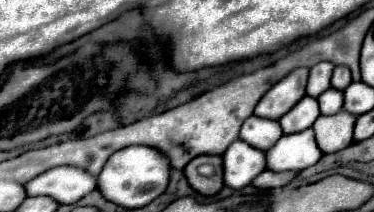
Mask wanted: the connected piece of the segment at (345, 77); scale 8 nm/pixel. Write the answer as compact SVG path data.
M335 67L333 79L331 79L331 87L343 91L349 83L351 83L351 73L349 73L349 69L347 69L347 67Z

